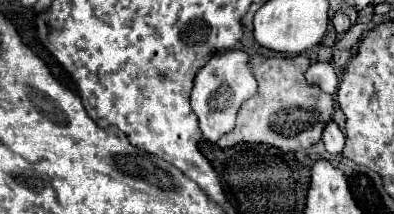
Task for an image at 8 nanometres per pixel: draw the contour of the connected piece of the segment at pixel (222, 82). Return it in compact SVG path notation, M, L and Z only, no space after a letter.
M232 49L214 55L196 75L192 97L190 97L192 111L198 115L204 137L216 143L222 135L228 135L234 129L238 109L242 107L242 103L246 103L246 99L256 95L256 89L258 85L252 75L252 59L246 51Z

